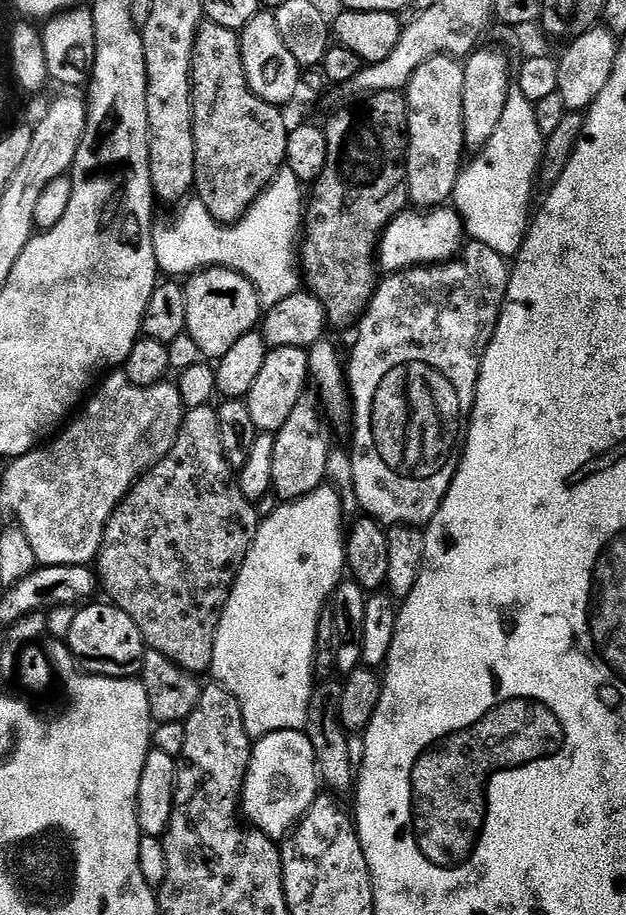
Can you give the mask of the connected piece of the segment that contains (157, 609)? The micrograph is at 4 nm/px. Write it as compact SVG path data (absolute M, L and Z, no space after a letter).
M190 408L183 413L184 421L172 449L127 489L128 497L109 514L94 563L99 587L102 592L104 588L108 595L105 597L127 616L131 627L138 630L139 639L144 639L151 651L160 652L189 674L209 667L210 625L225 599L230 569L242 552L236 504L219 472L222 456L217 451L218 419L210 409Z

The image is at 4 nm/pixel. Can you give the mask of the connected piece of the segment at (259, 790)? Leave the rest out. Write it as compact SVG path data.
M289 726L280 732L267 732L266 735L259 737L253 743L256 745L251 745L247 765L243 770L238 795L239 807L244 807L249 820L247 823L269 838L283 837L296 822L290 814L292 802L290 790L298 786L318 786L318 777L309 756L313 751L313 741L304 732L305 737L294 729L295 727Z

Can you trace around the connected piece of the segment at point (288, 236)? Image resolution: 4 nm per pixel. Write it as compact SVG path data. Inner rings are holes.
M282 189L273 190L272 200L257 199L238 220L226 225L199 215L180 216L153 234L152 256L166 275L184 278L206 268L229 268L245 276L268 302L279 300L292 288L292 264L294 268L294 253L298 248L296 216ZM275 212L276 220L268 224L268 216Z

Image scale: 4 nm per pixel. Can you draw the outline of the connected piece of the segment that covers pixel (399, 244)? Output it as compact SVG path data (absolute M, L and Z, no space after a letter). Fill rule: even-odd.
M437 206L427 210L413 210L393 215L378 236L378 256L385 273L401 272L403 268L418 268L438 264L457 255L460 243L466 240L464 223L455 207Z

